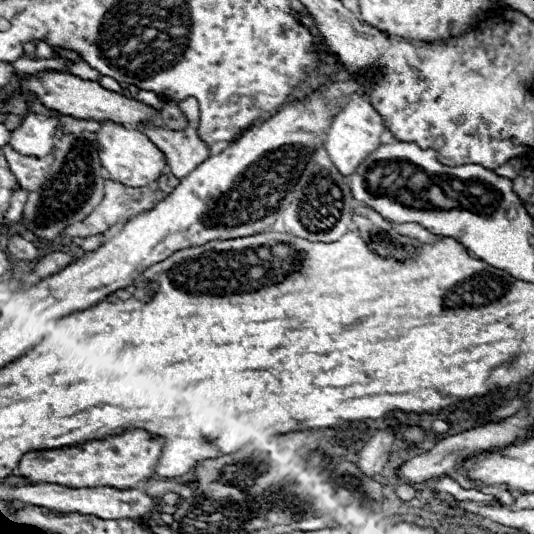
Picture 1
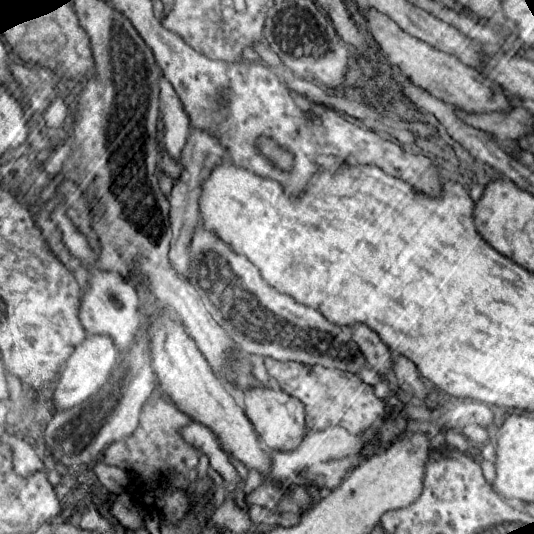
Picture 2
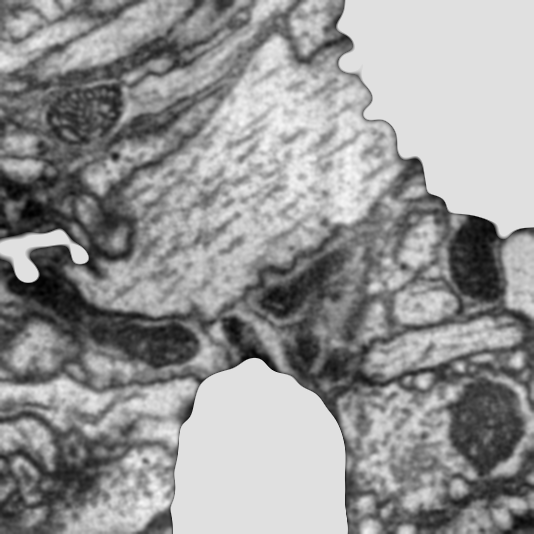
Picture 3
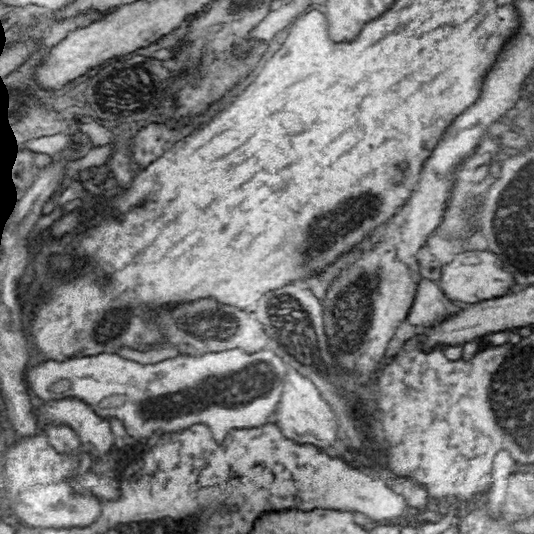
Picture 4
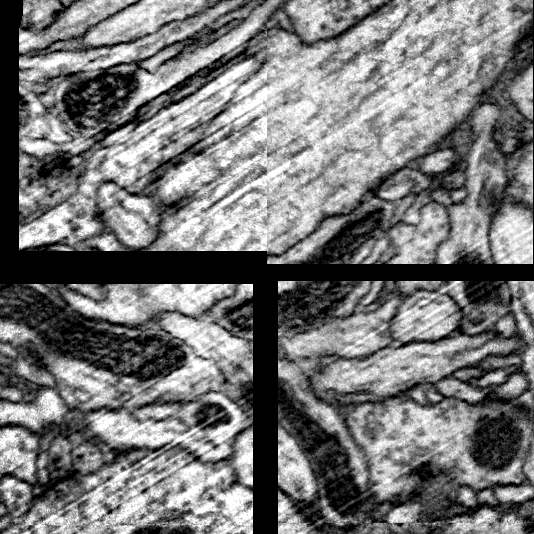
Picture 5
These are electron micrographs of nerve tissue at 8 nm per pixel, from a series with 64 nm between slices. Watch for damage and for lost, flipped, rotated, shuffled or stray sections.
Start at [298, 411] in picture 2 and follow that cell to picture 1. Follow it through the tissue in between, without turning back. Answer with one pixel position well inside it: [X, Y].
[128, 156]

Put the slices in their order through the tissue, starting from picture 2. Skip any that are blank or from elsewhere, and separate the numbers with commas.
2, 5, 3, 4, 1

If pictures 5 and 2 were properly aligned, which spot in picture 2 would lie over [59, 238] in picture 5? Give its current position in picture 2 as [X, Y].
[164, 65]

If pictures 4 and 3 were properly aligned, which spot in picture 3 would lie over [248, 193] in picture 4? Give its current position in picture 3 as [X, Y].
[206, 218]

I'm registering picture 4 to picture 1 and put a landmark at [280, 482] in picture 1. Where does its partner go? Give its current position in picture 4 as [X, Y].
[205, 62]

